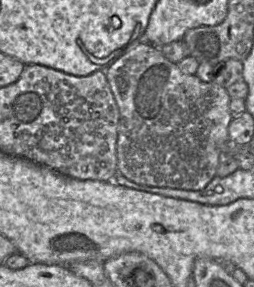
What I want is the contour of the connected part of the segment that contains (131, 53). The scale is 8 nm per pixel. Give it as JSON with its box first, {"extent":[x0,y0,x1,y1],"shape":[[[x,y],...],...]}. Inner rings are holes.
{"extent":[105,42,233,191],"shape":[[[138,42],[120,57],[113,61],[105,70],[105,74],[119,108],[119,123],[117,137],[117,171],[129,180],[146,186],[167,187],[191,191],[203,190],[216,176],[220,165],[220,154],[230,142],[229,125],[233,119],[230,113],[231,97],[227,89],[216,82],[203,82],[196,74],[187,75],[181,72],[178,65],[168,60],[159,47],[150,43]]]}

